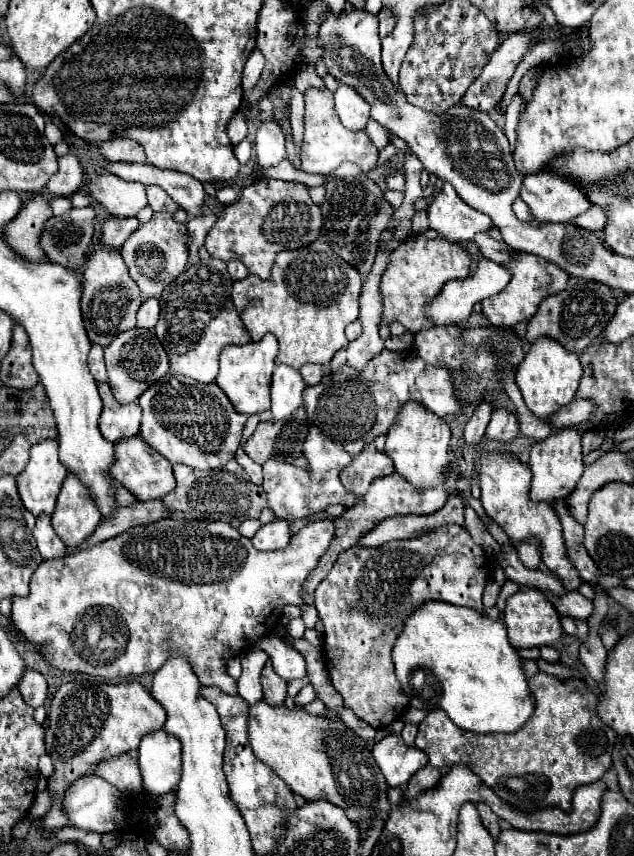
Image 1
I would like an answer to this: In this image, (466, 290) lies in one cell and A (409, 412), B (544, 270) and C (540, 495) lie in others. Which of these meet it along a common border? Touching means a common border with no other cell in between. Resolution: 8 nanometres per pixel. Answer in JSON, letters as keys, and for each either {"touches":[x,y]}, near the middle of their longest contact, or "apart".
{"A":"apart","B":{"touches":[504,288]},"C":"apart"}

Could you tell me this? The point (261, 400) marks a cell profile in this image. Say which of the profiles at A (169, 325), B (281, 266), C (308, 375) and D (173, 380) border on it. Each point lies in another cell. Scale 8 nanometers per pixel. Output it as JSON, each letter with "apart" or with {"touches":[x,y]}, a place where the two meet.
{"A":{"touches":[230,345]},"B":{"touches":[276,341]},"C":"apart","D":{"touches":[229,400]}}

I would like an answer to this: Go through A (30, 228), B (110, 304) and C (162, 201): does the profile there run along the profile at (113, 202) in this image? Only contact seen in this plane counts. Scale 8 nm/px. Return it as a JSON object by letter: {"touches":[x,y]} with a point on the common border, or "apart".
{"A":"apart","B":"apart","C":{"touches":[146,196]}}

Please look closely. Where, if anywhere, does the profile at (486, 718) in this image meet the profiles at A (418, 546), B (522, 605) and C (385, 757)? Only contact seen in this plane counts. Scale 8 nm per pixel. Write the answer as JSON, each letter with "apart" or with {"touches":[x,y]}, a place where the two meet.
{"A":{"touches":[403,629]},"B":{"touches":[507,635]},"C":"apart"}

